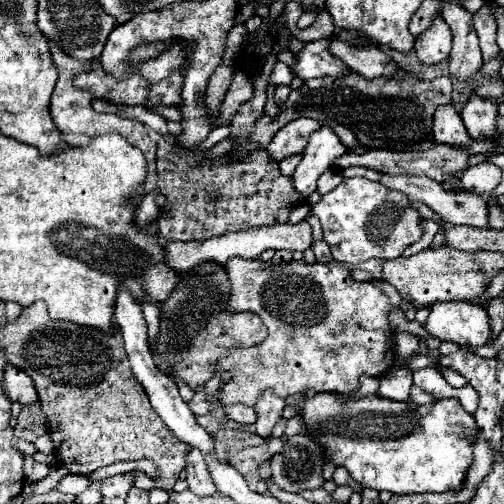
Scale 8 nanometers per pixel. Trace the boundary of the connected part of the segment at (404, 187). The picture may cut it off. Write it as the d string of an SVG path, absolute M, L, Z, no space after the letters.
M382 174L380 176L380 184L400 190L406 196L410 196L412 200L424 202L426 206L430 206L444 222L460 222L460 224L468 224L468 226L476 226L476 228L488 228L488 210L486 210L486 202L470 192L446 192L442 188L442 184L438 184L436 180L428 178L428 176L390 176L390 174Z

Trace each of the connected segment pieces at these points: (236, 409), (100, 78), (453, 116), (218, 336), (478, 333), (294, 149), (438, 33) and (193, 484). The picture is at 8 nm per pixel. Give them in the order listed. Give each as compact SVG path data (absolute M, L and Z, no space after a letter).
M246 404L226 406L224 412L226 412L226 416L228 416L230 420L234 420L234 422L238 422L238 424L254 424L254 420L256 420L254 410L252 410L250 406L246 406Z
M94 60L92 68L90 70L84 70L84 72L78 72L74 76L74 86L80 88L80 90L88 90L94 98L102 98L102 100L108 100L112 104L126 104L126 106L146 106L146 108L152 108L152 106L178 106L182 96L182 84L184 84L184 76L182 74L172 74L168 76L166 80L160 80L158 84L148 84L142 76L130 76L126 80L118 80L106 72L100 64L100 60Z
M444 104L436 110L434 140L438 144L450 144L450 146L456 146L462 150L470 146L470 136L468 136L466 126L464 126L464 122L454 106Z
M204 262L180 274L182 280L160 306L160 332L152 348L156 368L166 376L184 380L194 392L214 376L214 366L232 348L250 348L260 344L268 330L260 316L252 312L230 312L230 282L225 266Z
M436 302L424 322L424 330L438 340L456 342L458 346L484 346L490 338L490 322L486 308L468 302Z
M294 120L292 124L286 124L274 140L268 144L268 154L274 162L280 162L286 156L302 154L302 150L308 144L308 138L312 132L316 132L320 124L316 120Z
M436 18L432 28L420 34L420 38L416 38L414 42L414 52L426 64L438 64L442 60L448 60L450 48L452 48L452 34L448 32L448 24L444 24L442 18Z
M192 448L188 452L188 464L186 464L186 482L190 490L198 496L212 496L216 494L216 486L212 482L212 476L208 472L208 466L204 462L204 456L198 448Z

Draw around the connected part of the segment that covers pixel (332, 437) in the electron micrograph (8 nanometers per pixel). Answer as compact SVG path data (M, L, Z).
M326 392L306 398L298 416L304 420L306 434L324 450L328 462L344 466L362 488L378 492L388 490L392 494L448 492L460 488L464 472L468 472L468 464L472 464L472 436L478 432L474 416L468 414L456 398L442 398L436 404L418 406L414 410L406 402L394 402L380 396L380 392L358 398L340 398L338 394Z

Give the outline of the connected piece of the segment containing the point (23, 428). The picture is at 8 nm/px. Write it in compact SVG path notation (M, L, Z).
M38 402L22 406L22 412L18 414L18 424L14 426L14 436L22 438L26 442L34 442L36 438L48 434L48 420L40 408Z

